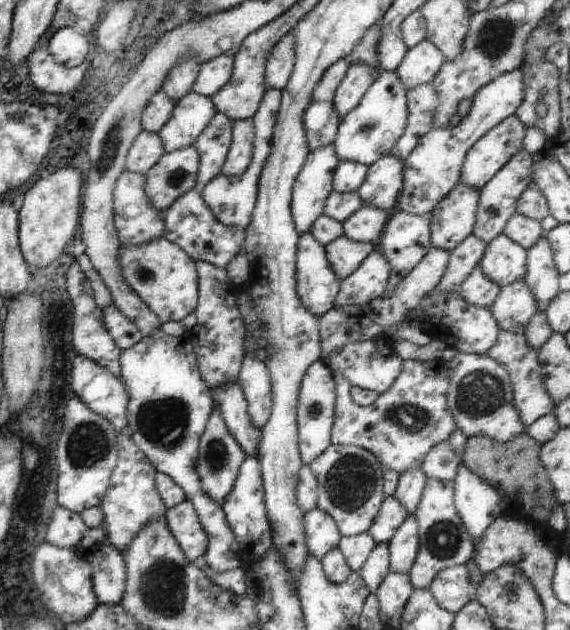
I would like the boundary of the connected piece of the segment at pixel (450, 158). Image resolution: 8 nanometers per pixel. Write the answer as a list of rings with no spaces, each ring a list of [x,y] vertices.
[[[522,66],[500,75],[475,94],[471,111],[456,127],[431,129],[418,141],[416,148],[403,161],[403,187],[397,198],[401,211],[418,216],[431,213],[452,191],[461,179],[462,165],[474,143],[505,118],[514,115],[521,105],[525,95],[524,77],[525,71]]]

